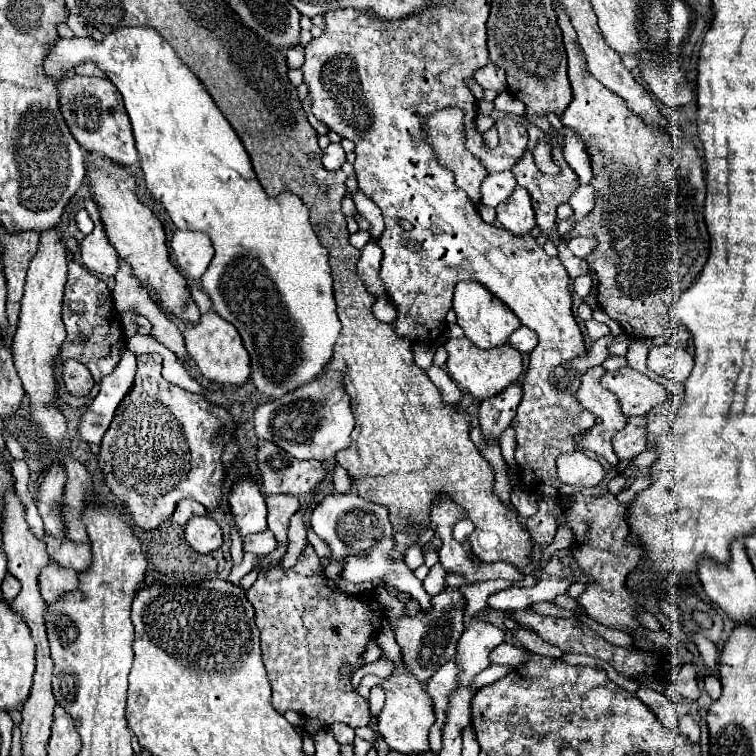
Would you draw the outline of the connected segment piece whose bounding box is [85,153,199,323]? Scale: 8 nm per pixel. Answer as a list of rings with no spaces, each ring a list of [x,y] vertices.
[[[89,153],[85,163],[91,167],[87,173],[91,187],[93,187],[91,197],[99,205],[101,221],[105,225],[105,233],[109,237],[109,243],[117,249],[119,257],[127,259],[133,265],[133,273],[149,287],[149,291],[159,295],[161,305],[169,313],[181,317],[183,321],[189,319],[189,321],[197,323],[199,321],[199,309],[187,291],[187,283],[185,283],[183,275],[169,261],[163,225],[153,215],[153,211],[137,199],[133,175],[125,167],[121,167],[121,165],[109,161],[105,157],[99,157],[95,153]]]

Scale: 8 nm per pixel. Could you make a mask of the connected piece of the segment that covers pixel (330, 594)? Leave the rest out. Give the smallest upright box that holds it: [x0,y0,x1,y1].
[247,545,383,729]

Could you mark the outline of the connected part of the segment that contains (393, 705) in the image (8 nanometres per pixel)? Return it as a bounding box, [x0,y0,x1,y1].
[376,630,435,755]

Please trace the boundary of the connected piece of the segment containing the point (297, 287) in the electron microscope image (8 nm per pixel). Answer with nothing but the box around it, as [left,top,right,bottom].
[45,27,341,401]

